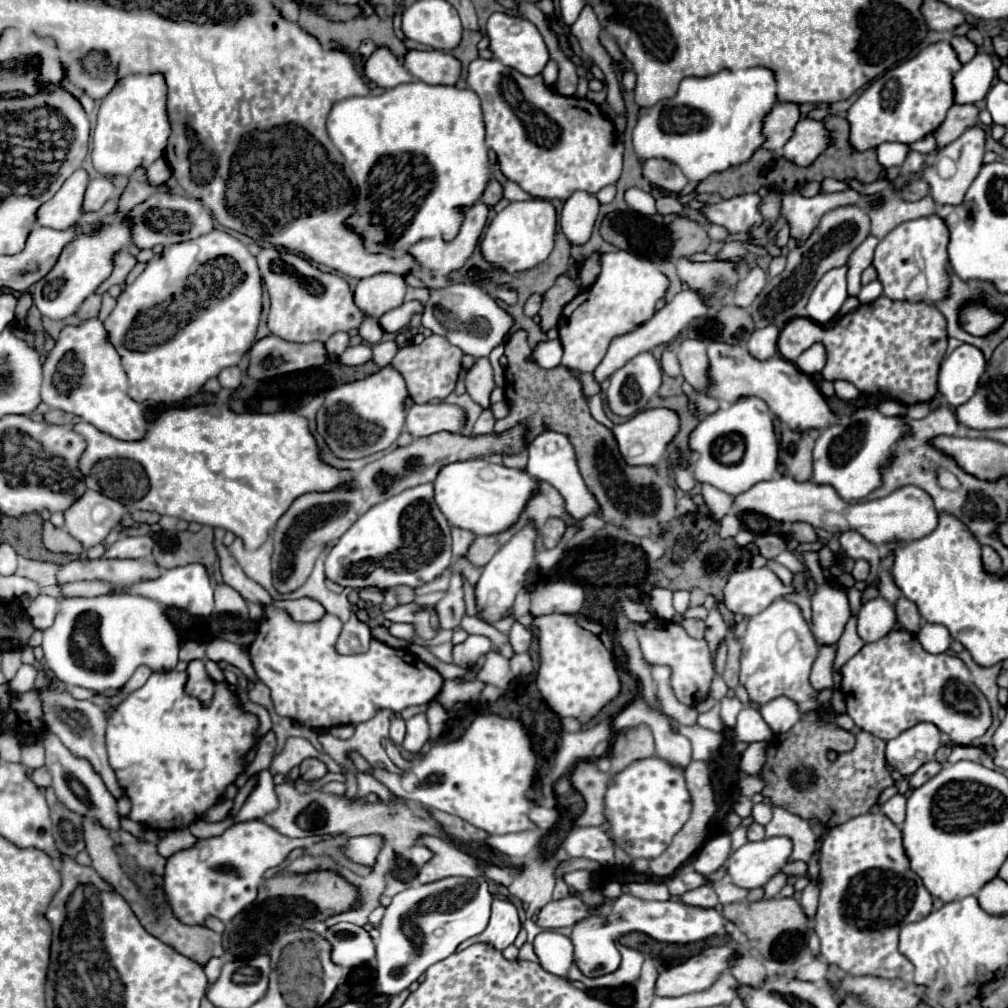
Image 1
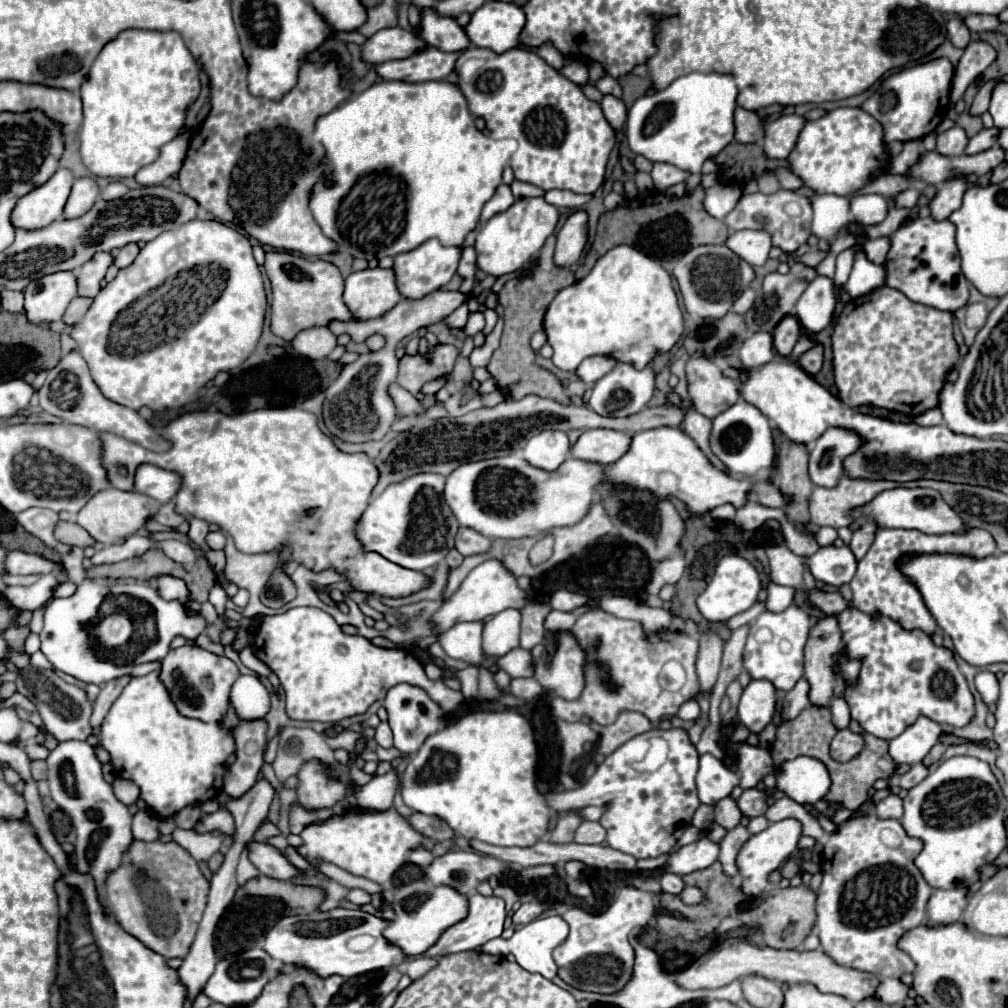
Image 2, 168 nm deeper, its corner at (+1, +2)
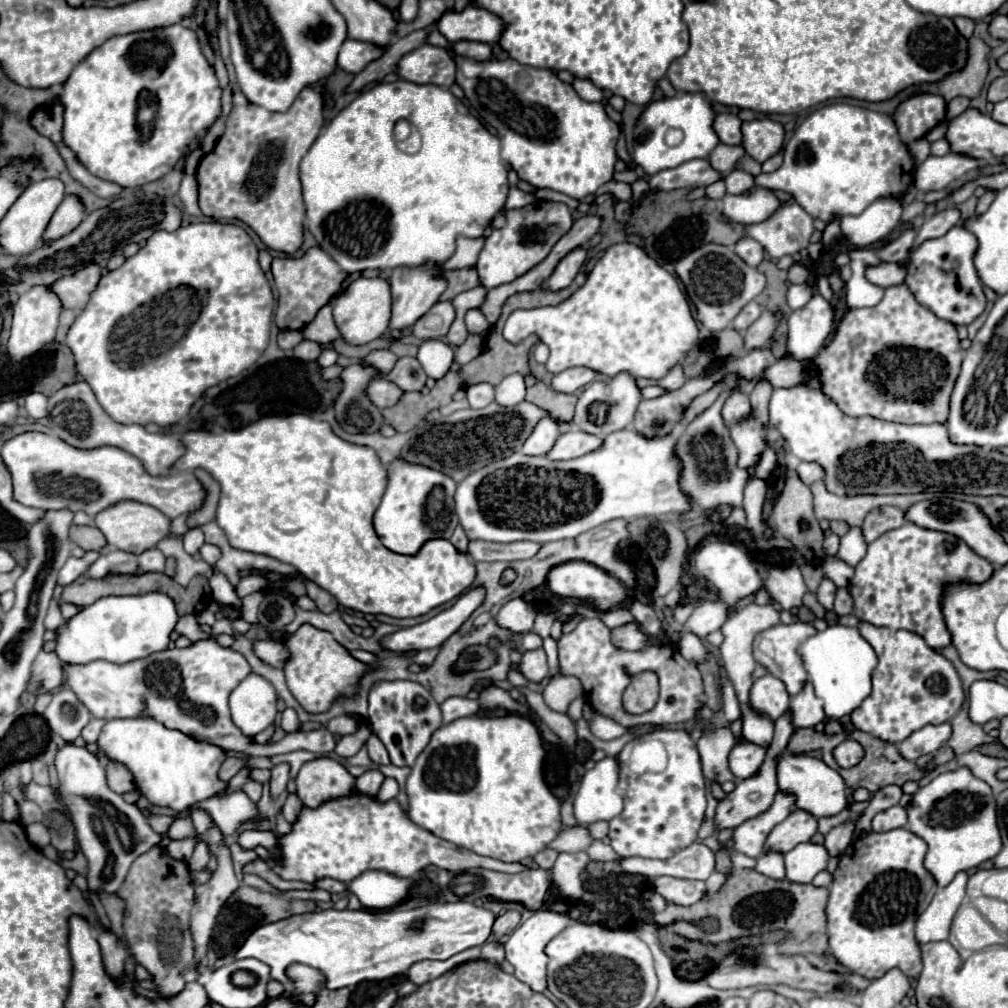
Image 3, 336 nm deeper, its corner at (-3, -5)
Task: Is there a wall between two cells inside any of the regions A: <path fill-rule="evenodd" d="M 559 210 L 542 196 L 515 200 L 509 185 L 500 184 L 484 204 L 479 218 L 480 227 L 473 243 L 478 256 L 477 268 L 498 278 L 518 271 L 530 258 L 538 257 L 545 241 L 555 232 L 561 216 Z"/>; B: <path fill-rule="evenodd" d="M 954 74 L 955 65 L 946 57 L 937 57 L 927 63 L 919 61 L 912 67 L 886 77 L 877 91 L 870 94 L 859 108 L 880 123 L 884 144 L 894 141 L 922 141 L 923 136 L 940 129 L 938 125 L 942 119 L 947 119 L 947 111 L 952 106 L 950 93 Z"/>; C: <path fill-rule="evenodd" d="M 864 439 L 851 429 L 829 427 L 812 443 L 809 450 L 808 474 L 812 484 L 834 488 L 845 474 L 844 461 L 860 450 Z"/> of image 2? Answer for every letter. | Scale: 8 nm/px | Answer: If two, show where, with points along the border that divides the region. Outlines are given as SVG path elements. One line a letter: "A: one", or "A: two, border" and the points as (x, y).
A: two, border (515, 200), (508, 208), (496, 212), (480, 225)
B: one
C: one

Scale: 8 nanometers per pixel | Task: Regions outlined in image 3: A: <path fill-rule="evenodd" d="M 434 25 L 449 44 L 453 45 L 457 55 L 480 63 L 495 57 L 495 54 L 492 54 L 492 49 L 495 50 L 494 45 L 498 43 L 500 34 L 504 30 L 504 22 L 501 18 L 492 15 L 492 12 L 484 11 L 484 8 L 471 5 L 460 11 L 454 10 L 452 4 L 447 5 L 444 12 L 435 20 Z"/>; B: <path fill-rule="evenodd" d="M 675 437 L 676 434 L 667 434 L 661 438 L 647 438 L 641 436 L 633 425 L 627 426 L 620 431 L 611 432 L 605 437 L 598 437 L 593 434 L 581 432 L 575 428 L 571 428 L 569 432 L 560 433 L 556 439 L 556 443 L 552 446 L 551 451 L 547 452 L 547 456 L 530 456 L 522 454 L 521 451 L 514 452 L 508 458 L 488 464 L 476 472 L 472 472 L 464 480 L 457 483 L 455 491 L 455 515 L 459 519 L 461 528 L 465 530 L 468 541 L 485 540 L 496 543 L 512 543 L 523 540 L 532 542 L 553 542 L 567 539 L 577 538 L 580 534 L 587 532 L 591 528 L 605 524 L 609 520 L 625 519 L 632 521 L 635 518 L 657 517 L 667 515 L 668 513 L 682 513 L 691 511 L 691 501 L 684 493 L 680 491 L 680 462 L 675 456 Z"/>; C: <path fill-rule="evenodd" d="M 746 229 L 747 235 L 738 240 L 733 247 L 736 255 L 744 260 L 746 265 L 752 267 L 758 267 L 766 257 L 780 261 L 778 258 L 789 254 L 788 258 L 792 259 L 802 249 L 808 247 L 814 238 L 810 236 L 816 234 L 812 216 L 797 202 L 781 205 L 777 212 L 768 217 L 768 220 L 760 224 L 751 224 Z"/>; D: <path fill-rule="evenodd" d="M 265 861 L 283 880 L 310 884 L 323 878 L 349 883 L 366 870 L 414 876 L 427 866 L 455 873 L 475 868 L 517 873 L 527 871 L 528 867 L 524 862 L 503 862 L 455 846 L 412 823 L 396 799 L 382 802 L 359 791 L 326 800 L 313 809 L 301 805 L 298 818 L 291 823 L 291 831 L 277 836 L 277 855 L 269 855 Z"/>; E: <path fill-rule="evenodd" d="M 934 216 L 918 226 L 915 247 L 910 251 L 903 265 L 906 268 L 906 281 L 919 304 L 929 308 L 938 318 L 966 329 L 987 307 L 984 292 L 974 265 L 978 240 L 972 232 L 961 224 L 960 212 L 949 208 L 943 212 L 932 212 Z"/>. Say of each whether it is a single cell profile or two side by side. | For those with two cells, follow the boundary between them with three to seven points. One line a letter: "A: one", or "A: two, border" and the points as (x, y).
A: two, border (452, 44), (462, 39), (494, 44)
B: two, border (603, 437), (594, 450), (576, 457), (563, 460), (546, 457)
C: two, border (746, 235), (755, 239), (764, 248), (766, 256)
D: one
E: two, border (960, 224), (954, 225), (939, 237), (924, 240), (915, 247)

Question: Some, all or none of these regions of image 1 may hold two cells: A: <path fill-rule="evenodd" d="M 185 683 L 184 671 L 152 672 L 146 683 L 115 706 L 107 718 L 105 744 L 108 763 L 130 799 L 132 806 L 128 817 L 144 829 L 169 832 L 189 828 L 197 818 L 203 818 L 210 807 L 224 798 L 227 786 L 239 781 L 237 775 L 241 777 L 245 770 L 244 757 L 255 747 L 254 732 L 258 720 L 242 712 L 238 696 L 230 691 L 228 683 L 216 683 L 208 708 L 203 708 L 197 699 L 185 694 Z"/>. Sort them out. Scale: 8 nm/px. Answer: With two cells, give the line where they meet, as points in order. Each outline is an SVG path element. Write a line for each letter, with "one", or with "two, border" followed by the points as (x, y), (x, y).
A: one

